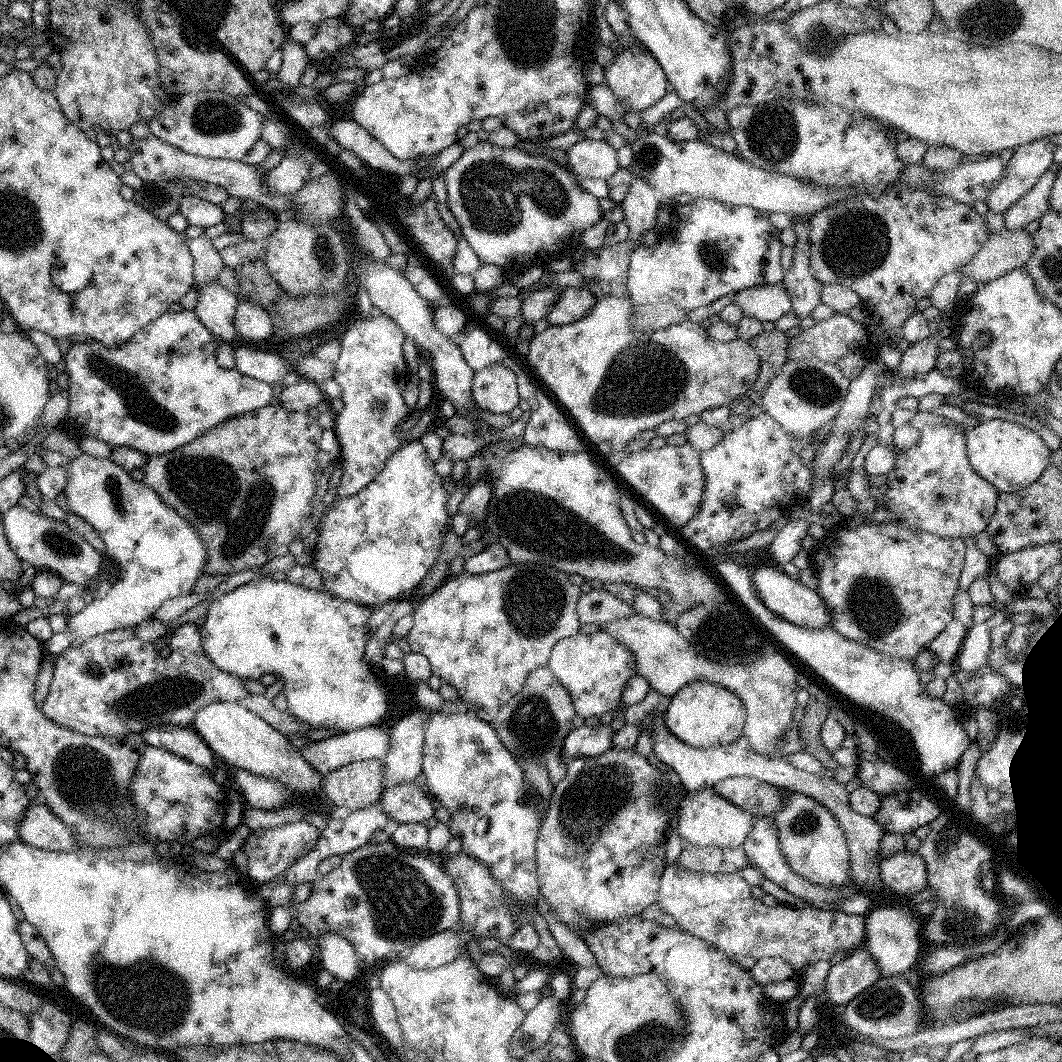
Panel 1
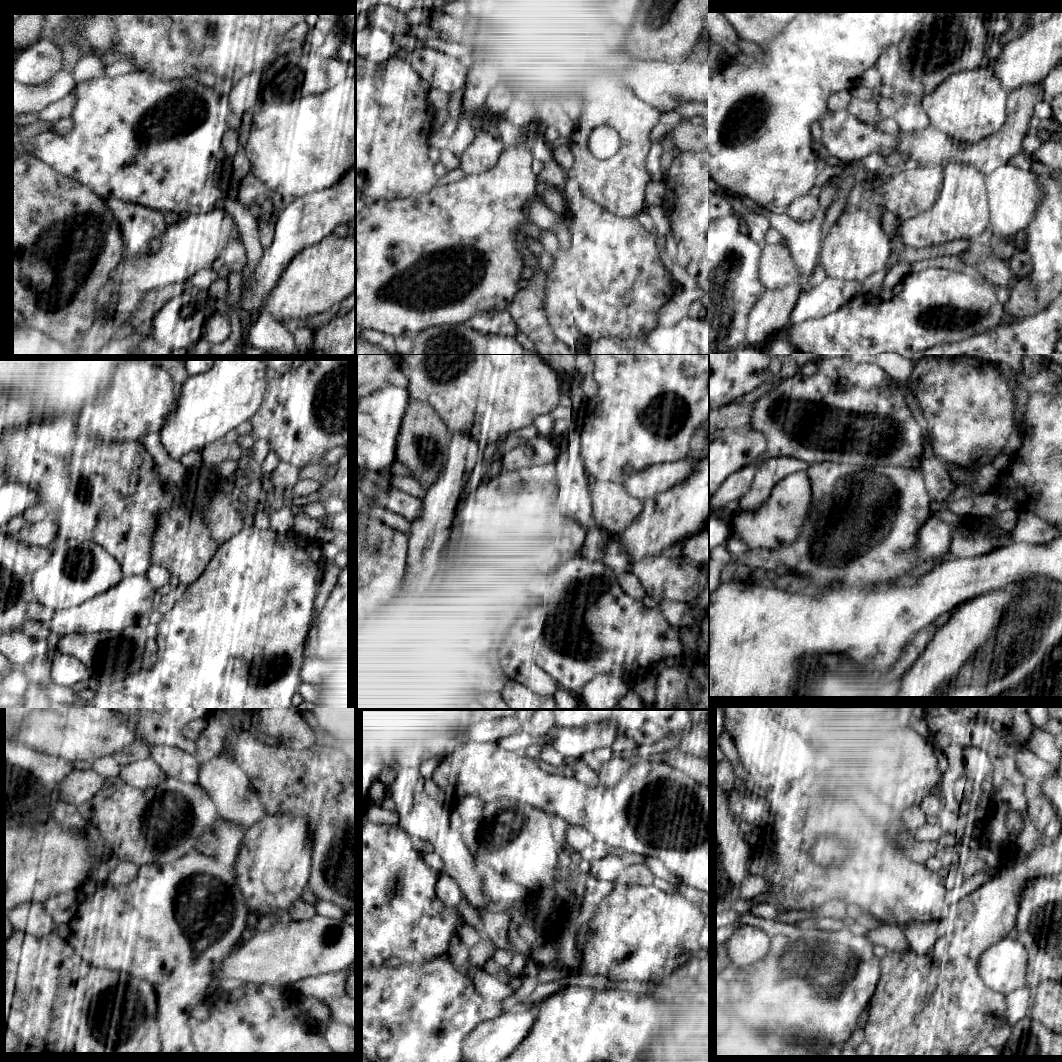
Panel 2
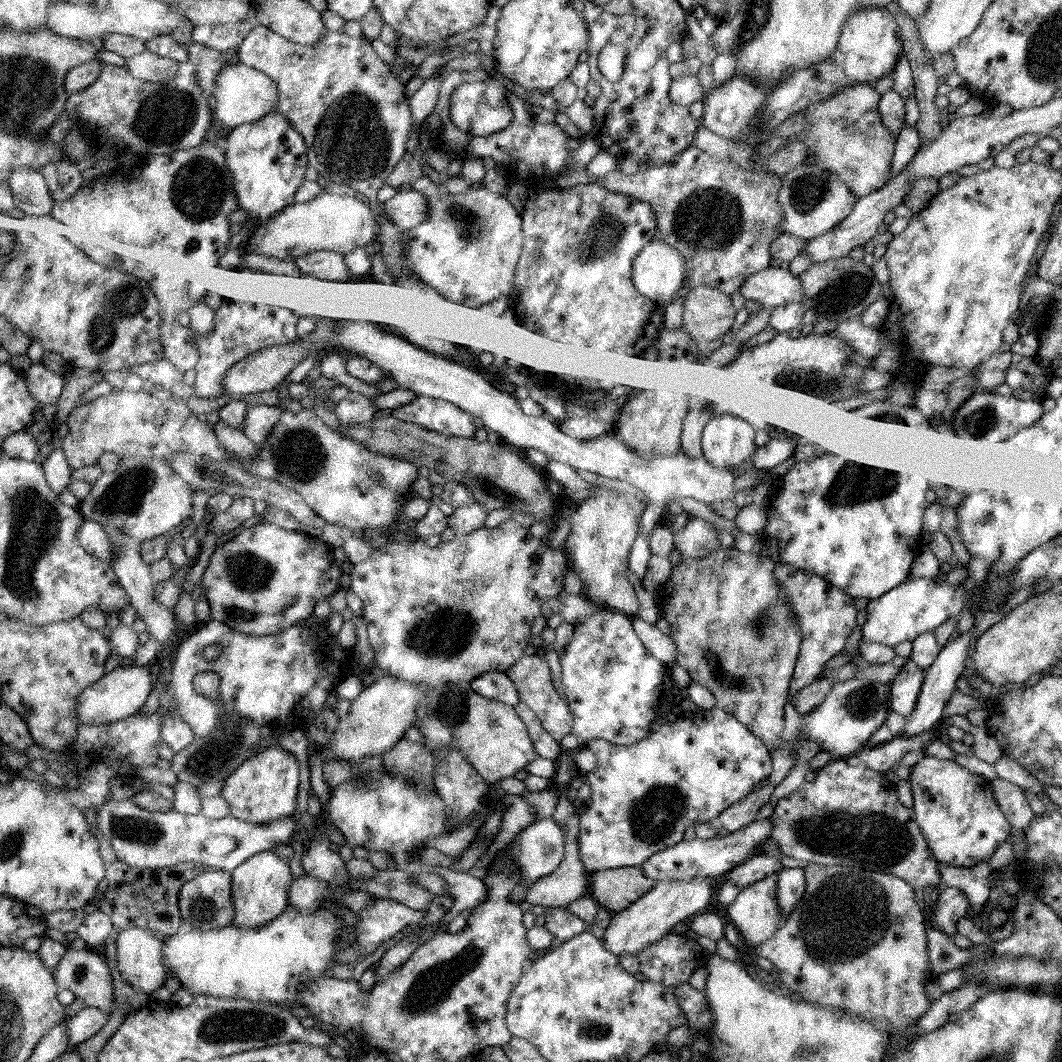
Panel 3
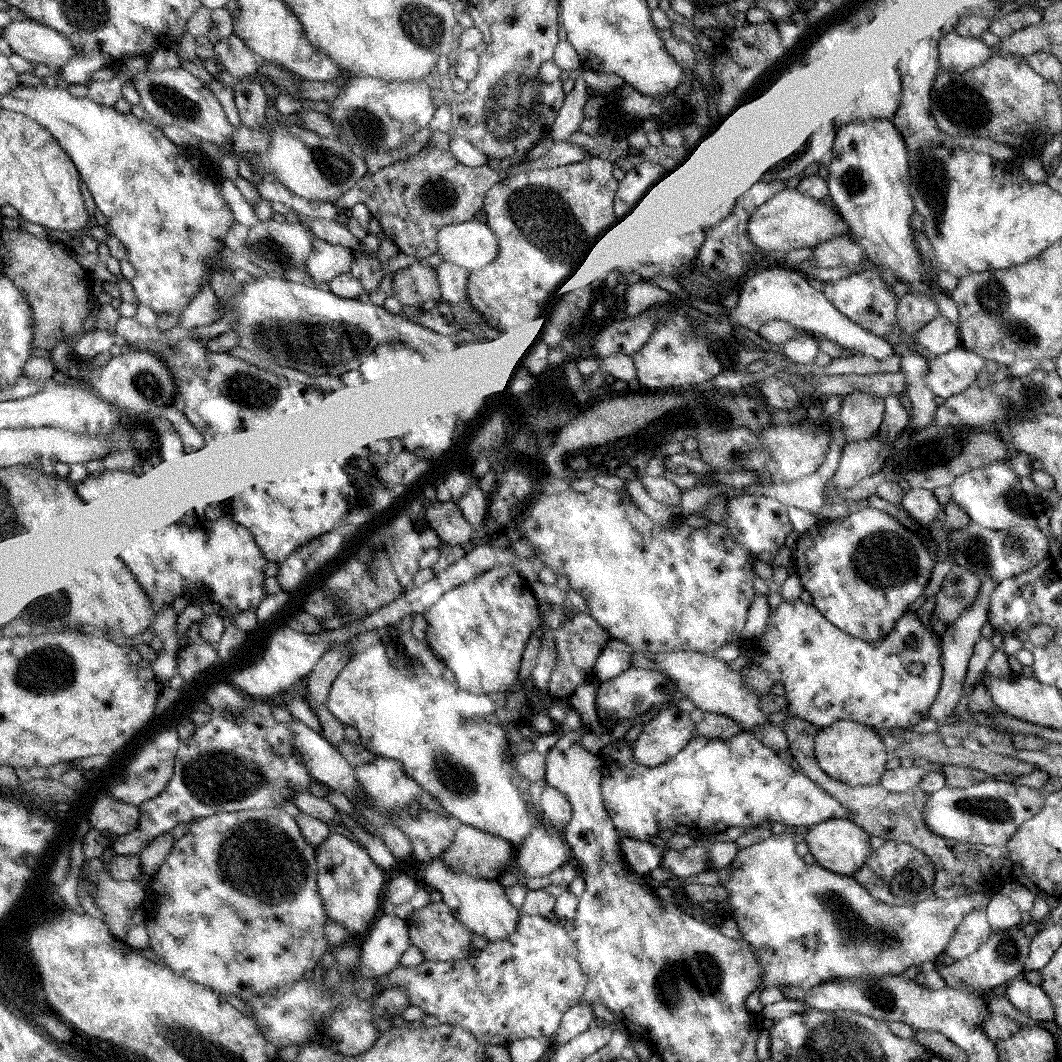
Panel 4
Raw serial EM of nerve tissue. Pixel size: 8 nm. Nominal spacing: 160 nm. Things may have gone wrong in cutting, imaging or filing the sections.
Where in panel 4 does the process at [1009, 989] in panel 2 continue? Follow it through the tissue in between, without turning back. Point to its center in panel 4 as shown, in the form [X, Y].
[468, 244]

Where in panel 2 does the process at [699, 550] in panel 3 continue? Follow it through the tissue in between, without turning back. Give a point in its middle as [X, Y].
[688, 138]

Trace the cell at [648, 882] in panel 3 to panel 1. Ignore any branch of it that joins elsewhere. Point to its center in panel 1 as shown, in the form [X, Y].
[358, 785]

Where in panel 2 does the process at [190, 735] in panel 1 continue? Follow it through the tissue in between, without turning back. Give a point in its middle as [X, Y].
[770, 471]

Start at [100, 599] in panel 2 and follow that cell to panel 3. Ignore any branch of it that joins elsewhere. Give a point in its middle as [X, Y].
[964, 142]

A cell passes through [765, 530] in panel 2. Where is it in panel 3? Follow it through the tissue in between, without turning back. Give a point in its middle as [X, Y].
[791, 882]

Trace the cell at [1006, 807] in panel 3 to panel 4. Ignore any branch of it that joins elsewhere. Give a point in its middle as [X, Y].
[27, 703]

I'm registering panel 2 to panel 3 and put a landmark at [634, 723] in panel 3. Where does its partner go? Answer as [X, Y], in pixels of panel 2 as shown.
[645, 326]

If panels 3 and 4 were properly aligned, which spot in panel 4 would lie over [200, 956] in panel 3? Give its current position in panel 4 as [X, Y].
[905, 924]

